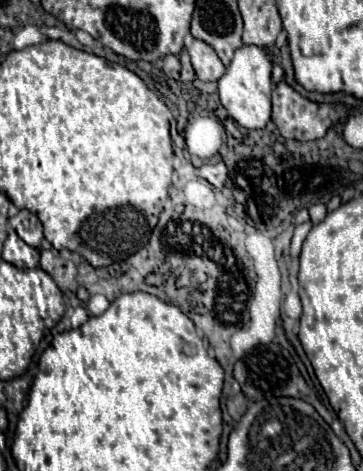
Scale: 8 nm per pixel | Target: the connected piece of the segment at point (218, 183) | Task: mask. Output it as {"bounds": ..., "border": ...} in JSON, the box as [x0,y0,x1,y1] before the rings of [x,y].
{"bounds":[200,162,228,190],"border":[[[218,162],[218,164],[204,164],[200,168],[200,176],[206,178],[214,188],[222,190],[226,180],[228,180],[228,170],[226,170],[226,164],[224,162]]]}

